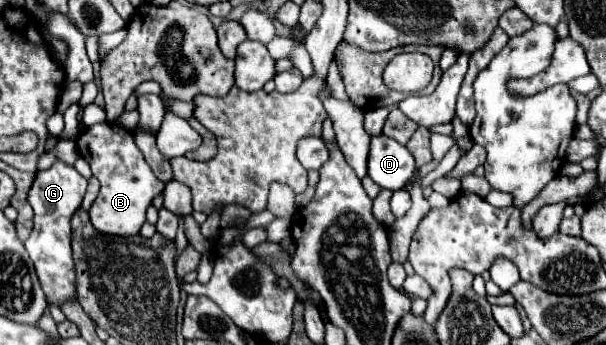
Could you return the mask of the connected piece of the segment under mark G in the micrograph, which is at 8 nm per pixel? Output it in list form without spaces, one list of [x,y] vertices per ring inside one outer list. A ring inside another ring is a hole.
[[[55,162],[49,170],[41,170],[35,174],[33,186],[29,190],[29,204],[35,212],[35,226],[31,236],[25,242],[25,248],[35,264],[37,278],[45,292],[49,306],[61,306],[65,302],[77,300],[75,288],[75,262],[71,254],[71,216],[79,210],[81,200],[85,196],[87,180],[69,164]]]

